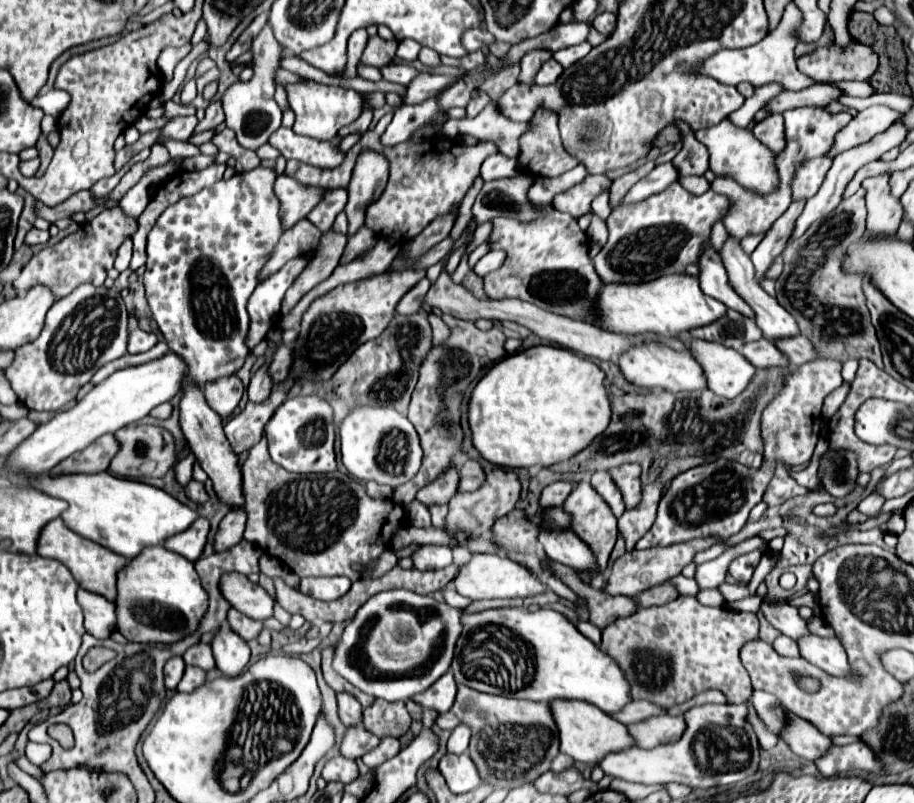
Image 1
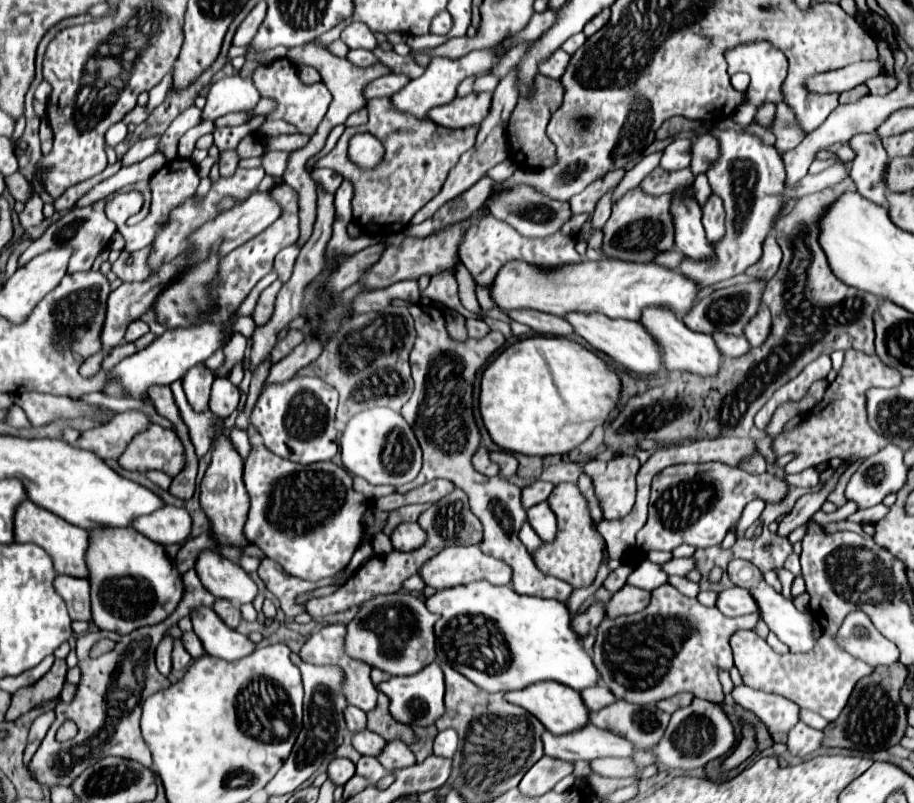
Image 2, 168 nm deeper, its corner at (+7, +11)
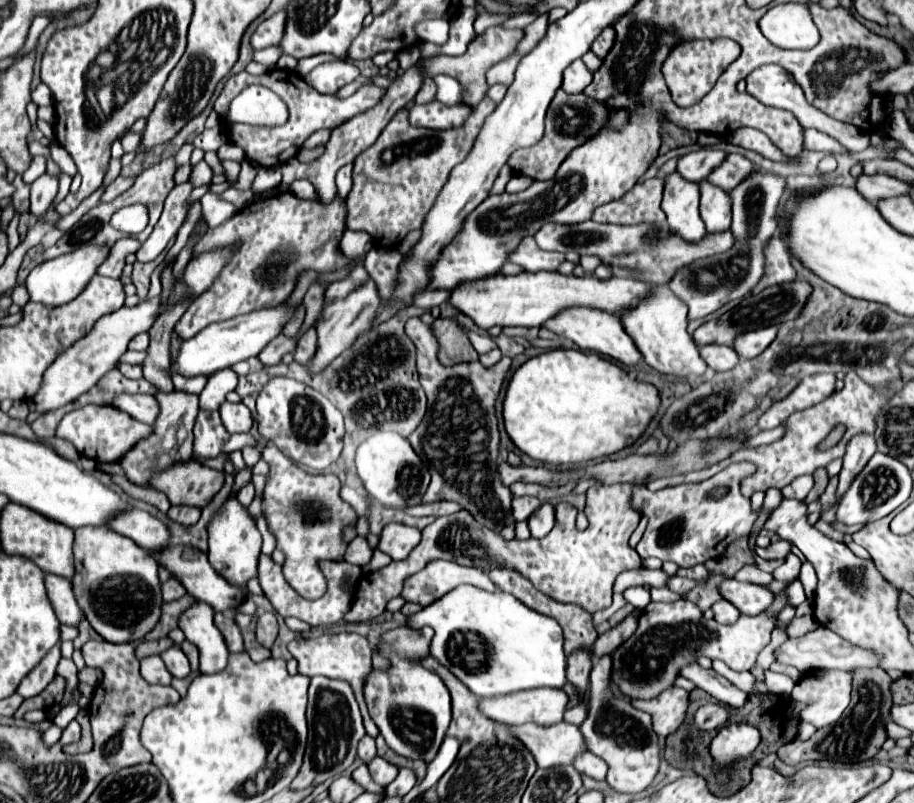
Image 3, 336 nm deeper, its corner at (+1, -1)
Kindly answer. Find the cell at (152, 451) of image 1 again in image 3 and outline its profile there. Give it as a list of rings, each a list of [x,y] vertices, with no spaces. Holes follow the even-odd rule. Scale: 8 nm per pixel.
[[[196,461],[176,463],[162,473],[154,473],[152,487],[166,493],[172,505],[192,505],[204,509],[222,489],[224,473]]]

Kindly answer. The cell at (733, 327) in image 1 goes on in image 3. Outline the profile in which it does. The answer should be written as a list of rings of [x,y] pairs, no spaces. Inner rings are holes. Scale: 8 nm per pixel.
[[[794,279],[790,283],[766,287],[758,295],[748,295],[746,299],[742,299],[742,303],[738,307],[730,309],[728,313],[720,315],[718,319],[712,319],[712,321],[706,321],[704,325],[700,325],[694,331],[694,341],[698,345],[712,345],[712,343],[716,343],[716,345],[732,345],[732,339],[736,335],[740,335],[740,333],[762,329],[762,327],[770,327],[770,325],[780,325],[784,321],[796,319],[802,313],[802,309],[806,307],[810,295],[812,295],[812,285],[806,279]]]

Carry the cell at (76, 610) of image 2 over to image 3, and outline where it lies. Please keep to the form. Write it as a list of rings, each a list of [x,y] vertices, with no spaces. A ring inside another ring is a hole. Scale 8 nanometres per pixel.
[[[46,573],[44,575],[44,585],[46,585],[46,595],[54,607],[54,613],[60,623],[64,625],[78,625],[84,619],[84,613],[80,611],[74,595],[72,595],[72,585],[68,579],[60,575]]]

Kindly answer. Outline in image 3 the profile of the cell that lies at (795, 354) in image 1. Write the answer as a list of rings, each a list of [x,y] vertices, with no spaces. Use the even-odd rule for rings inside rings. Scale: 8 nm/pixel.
[[[764,327],[764,329],[756,329],[756,331],[748,331],[744,335],[738,335],[734,339],[734,351],[744,357],[744,359],[752,359],[758,357],[774,339],[776,339],[778,327]]]

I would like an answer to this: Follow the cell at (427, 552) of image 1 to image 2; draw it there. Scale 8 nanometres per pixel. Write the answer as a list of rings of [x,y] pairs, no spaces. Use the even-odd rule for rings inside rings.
[[[402,523],[390,535],[396,551],[414,551],[426,543],[426,531],[418,523]]]

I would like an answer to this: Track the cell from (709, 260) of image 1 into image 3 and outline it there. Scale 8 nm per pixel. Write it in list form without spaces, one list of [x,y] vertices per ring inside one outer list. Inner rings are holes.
[[[678,171],[664,177],[662,209],[668,217],[668,229],[686,241],[698,241],[706,235],[706,227],[698,213],[698,183],[686,181]]]

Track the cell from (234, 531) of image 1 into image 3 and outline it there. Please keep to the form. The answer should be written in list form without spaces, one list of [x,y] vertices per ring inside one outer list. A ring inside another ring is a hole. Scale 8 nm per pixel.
[[[170,577],[166,583],[162,583],[162,597],[164,597],[164,603],[174,601],[174,599],[180,599],[182,595],[186,595],[186,591],[184,591],[184,587],[182,587],[174,577]]]

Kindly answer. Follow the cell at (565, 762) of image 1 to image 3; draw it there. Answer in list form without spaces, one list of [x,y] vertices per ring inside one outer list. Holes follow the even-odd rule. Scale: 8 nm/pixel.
[[[524,723],[508,727],[510,735],[516,737],[534,757],[538,767],[570,765],[578,753],[584,753],[584,737],[576,725],[554,723],[548,727],[536,723]]]

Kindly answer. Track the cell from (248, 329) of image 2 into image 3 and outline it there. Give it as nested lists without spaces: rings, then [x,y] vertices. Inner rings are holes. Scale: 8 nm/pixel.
[[[280,305],[280,307],[260,309],[260,311],[254,311],[254,313],[248,313],[248,315],[240,315],[240,317],[228,319],[228,321],[208,325],[204,331],[200,331],[198,335],[194,335],[192,339],[182,343],[178,357],[172,359],[170,375],[174,371],[178,371],[186,377],[212,375],[220,369],[232,367],[238,361],[244,361],[248,357],[256,357],[272,339],[276,339],[284,331],[286,323],[294,317],[296,309],[298,309],[298,305],[292,305],[292,307]]]

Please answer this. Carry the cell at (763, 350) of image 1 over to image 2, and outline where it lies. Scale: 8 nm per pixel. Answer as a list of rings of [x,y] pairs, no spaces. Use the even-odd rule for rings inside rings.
[[[716,335],[714,341],[718,343],[720,351],[726,357],[740,357],[740,355],[746,355],[746,351],[750,351],[750,343],[744,337],[736,337],[736,335]]]

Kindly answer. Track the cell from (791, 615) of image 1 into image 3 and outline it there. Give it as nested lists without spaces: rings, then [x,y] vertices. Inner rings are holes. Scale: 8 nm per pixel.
[[[716,601],[714,605],[712,605],[712,611],[714,611],[714,619],[718,621],[718,623],[722,623],[722,625],[732,625],[732,623],[736,623],[736,619],[738,619],[738,615],[740,615],[740,611],[732,605],[732,603],[728,603],[728,601]]]

